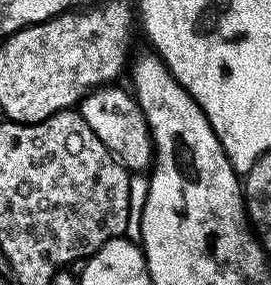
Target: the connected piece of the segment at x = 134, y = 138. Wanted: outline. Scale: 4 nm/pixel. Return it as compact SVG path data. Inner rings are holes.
M102 85L93 88L79 104L79 114L87 125L91 125L91 133L107 145L107 149L121 160L125 170L130 173L145 173L154 162L153 138L149 136L149 126L141 112L136 98L121 85Z

